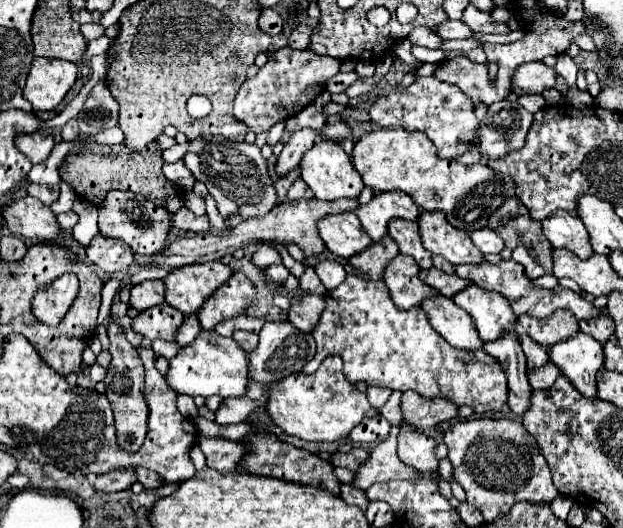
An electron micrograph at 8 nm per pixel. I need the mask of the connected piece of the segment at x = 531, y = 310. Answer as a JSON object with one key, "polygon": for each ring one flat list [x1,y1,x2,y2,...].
{"polygon":[[500,261,500,263,478,263,478,265,456,265,456,275,462,279,470,279,474,285,486,289,486,291,496,291,500,295,504,295,514,311,516,317,528,313,534,315,538,319,544,319,548,315,552,315,556,309,570,309,578,321,582,319,592,319,600,313,600,309,596,309,592,303,588,303,584,297,580,297,578,293,564,289,560,285,556,285,554,289,538,289,532,285,532,281,526,277,524,267,516,261]]}

